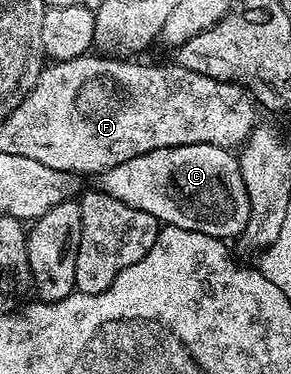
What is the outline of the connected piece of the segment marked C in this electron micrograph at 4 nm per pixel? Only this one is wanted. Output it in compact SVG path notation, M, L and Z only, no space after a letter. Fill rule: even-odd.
M218 145L159 147L96 174L95 181L100 192L119 199L119 203L127 203L127 207L155 215L162 226L174 225L222 239L240 238L247 227L249 200L247 187L243 187L240 160Z

